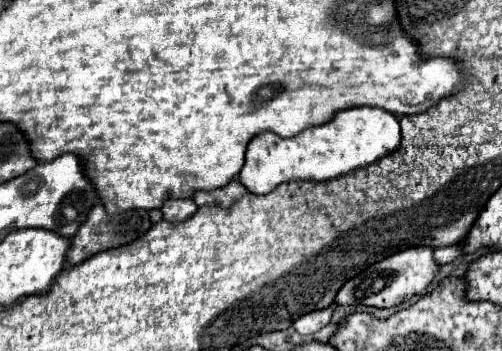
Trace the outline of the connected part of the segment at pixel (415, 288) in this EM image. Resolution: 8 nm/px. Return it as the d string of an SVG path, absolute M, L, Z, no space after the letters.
M418 246L418 248L408 248L402 252L396 252L384 260L376 262L374 266L362 270L354 278L350 278L338 290L334 304L340 304L340 306L362 304L362 306L374 306L374 308L392 308L402 302L408 302L412 296L422 294L438 272L438 264L434 262L432 252L434 250L428 246Z

